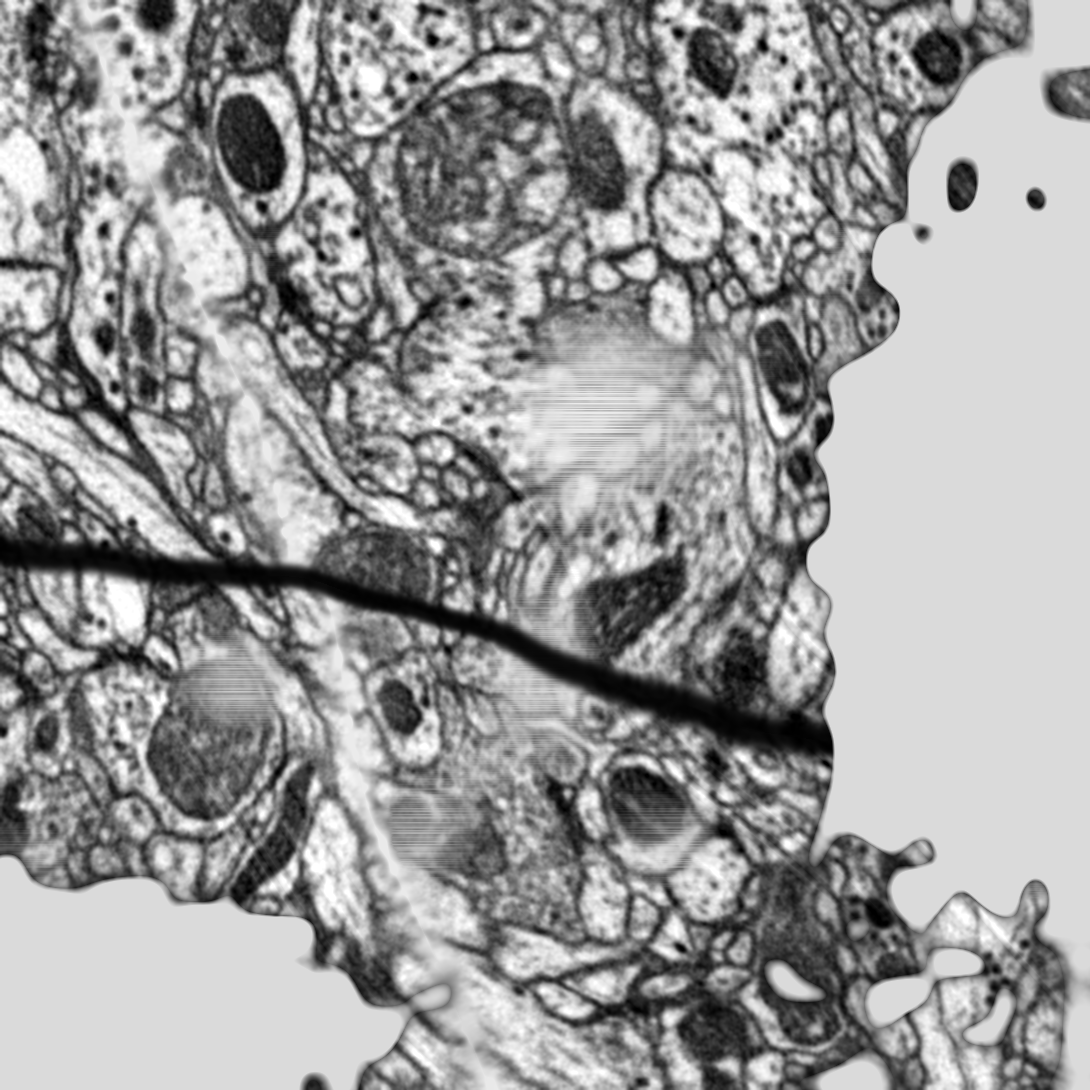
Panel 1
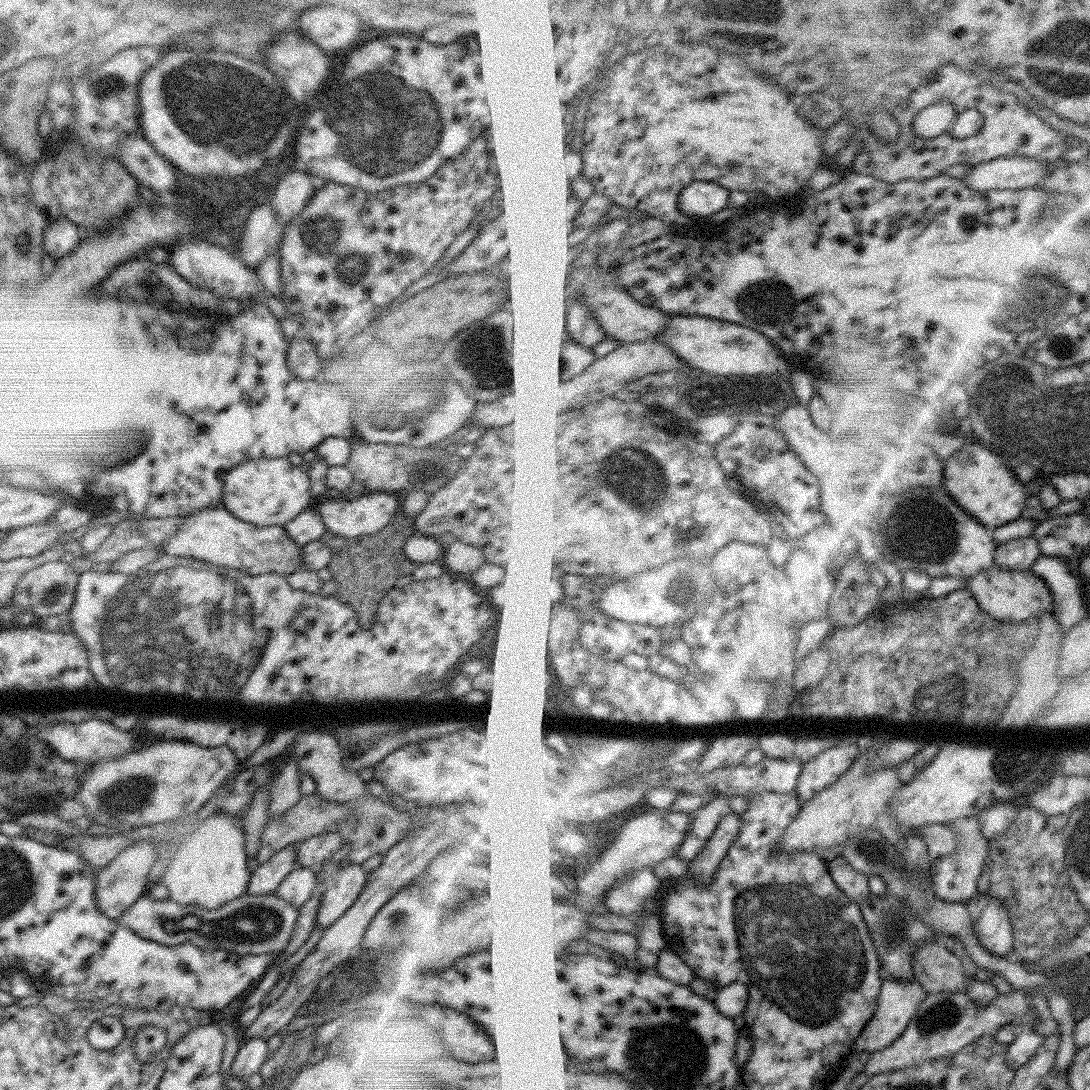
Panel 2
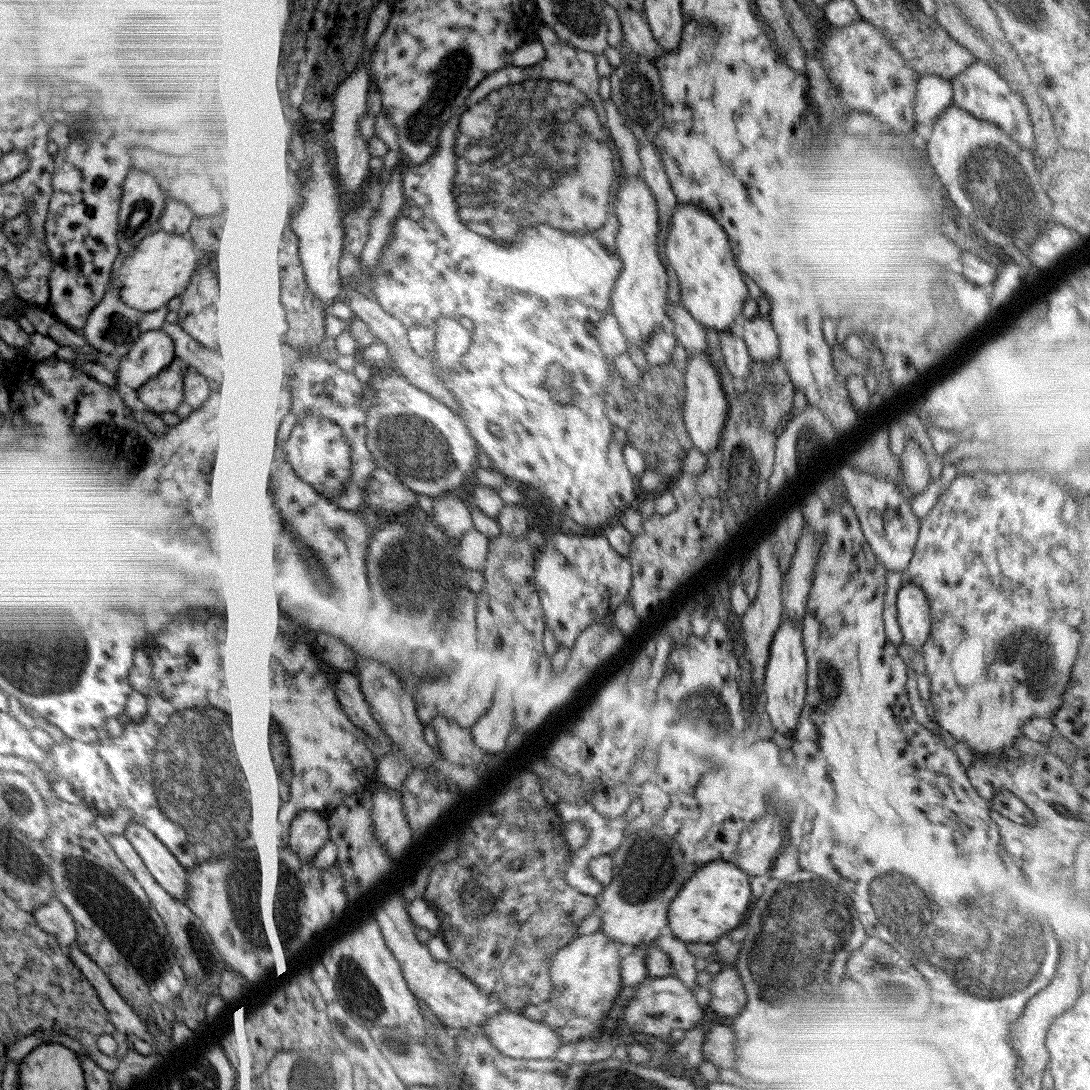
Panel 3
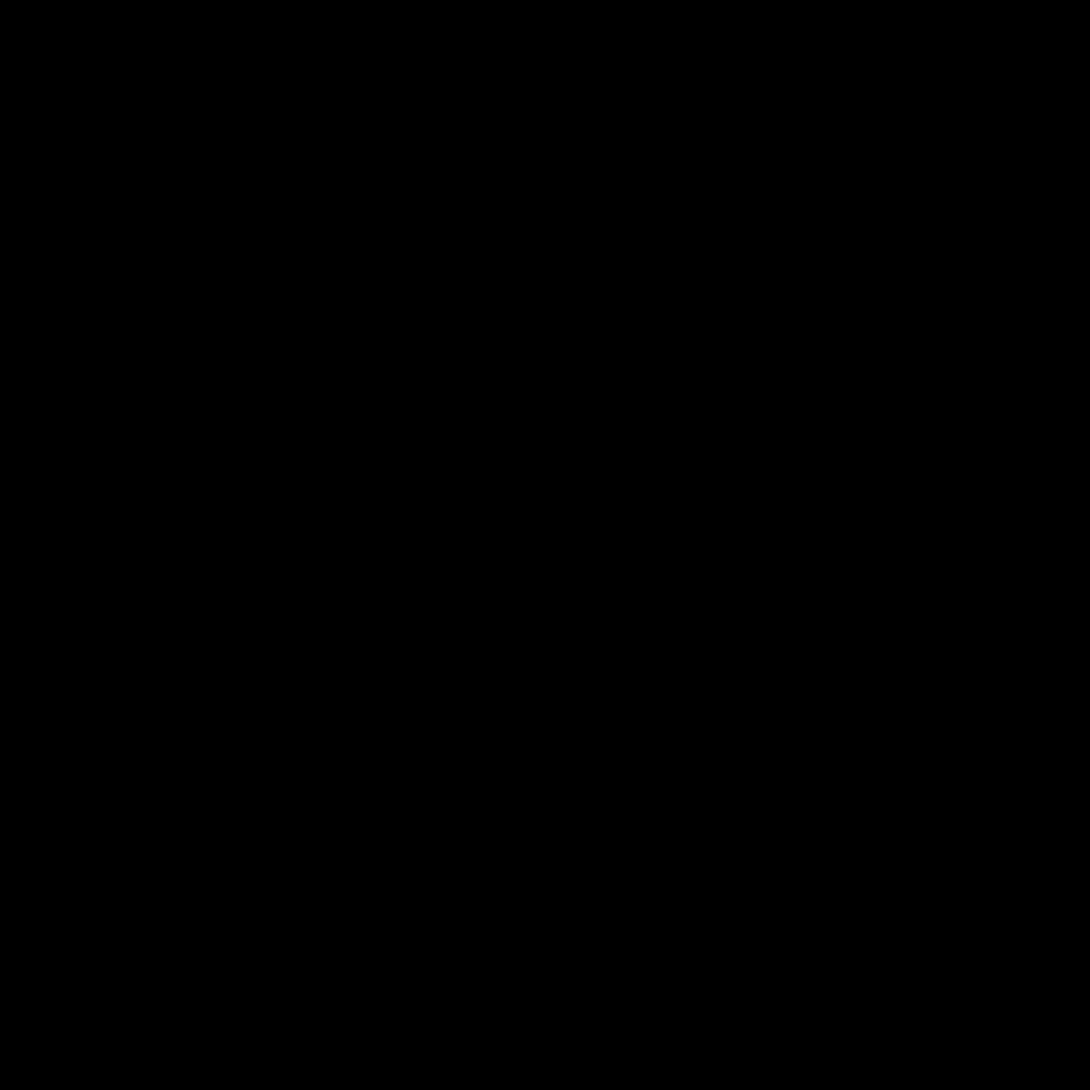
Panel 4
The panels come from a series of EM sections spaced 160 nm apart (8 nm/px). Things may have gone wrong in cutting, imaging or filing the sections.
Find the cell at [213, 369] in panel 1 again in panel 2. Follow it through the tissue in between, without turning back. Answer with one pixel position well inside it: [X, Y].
[313, 851]

